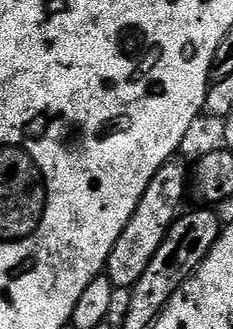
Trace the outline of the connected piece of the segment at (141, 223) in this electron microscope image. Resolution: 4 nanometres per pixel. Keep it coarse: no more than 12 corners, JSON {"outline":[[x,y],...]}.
{"outline":[[169,160],[115,239],[104,276],[129,291],[187,197],[190,170]]}

